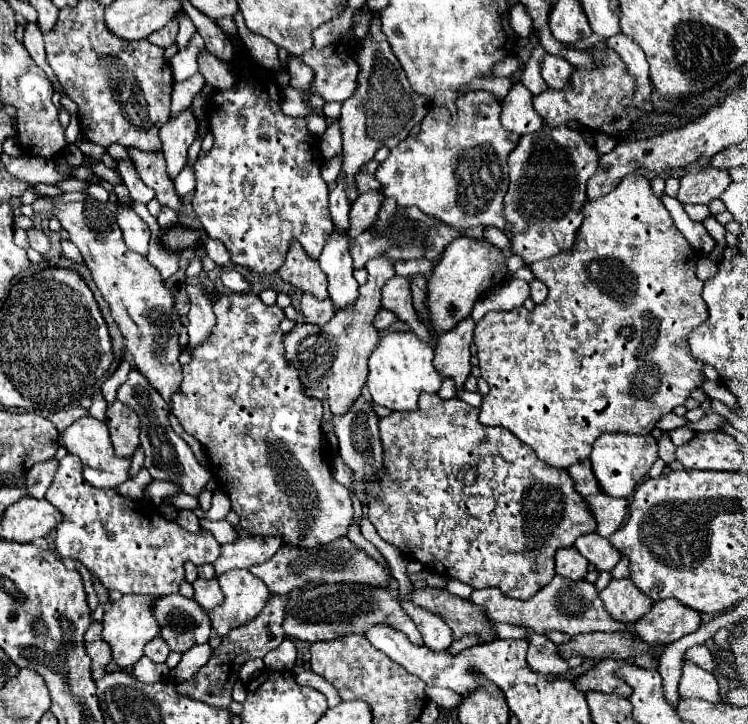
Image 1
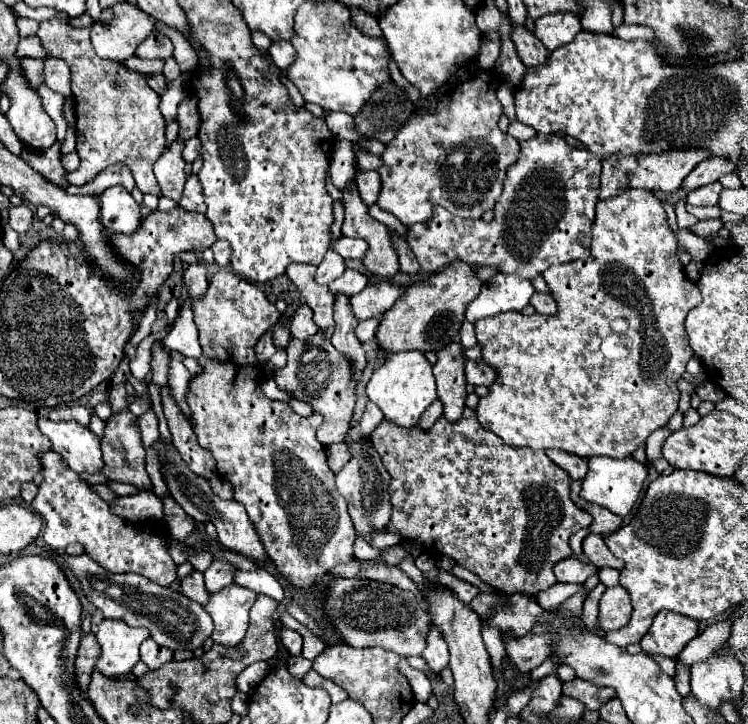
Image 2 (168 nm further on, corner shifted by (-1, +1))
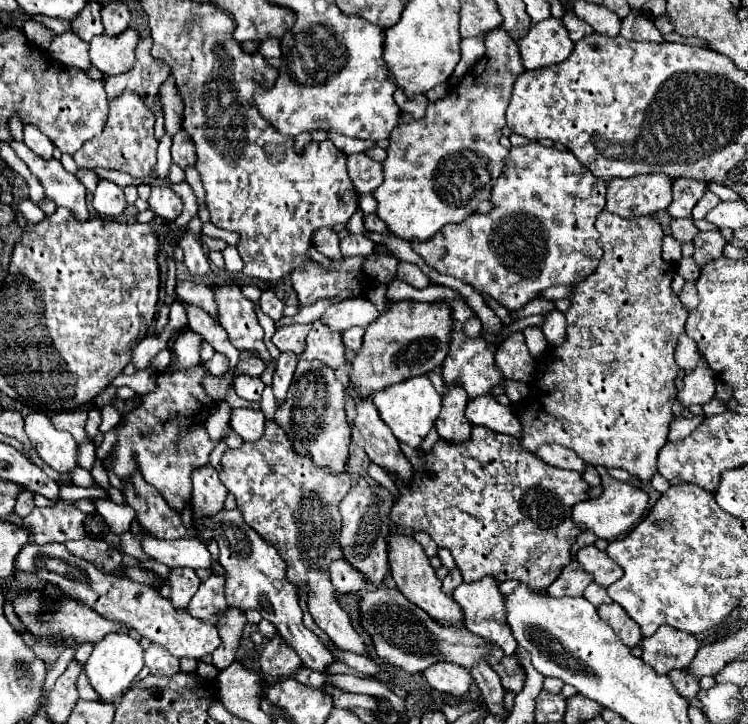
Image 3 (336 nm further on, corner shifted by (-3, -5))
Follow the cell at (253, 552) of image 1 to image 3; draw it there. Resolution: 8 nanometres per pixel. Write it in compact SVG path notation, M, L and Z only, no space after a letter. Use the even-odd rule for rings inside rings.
M211 576L207 582L199 586L195 596L191 598L187 610L193 614L193 618L199 618L203 622L211 622L217 626L219 616L227 610L225 594L223 594L223 576Z

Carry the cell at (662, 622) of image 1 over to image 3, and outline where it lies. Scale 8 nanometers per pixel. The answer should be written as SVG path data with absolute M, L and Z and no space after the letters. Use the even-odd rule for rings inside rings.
M661 626L653 636L643 638L641 648L643 660L653 666L657 674L669 674L669 670L687 668L701 644L691 634Z

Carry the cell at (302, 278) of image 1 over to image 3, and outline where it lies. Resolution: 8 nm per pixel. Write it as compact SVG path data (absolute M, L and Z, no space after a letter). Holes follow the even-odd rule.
M313 322L313 328L307 336L307 346L299 356L299 360L307 360L307 362L319 360L321 364L333 370L341 368L347 362L341 332L331 332L321 322Z

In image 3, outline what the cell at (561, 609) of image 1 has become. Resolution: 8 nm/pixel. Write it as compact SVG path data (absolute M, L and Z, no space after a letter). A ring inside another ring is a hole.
M457 566L445 576L445 580L443 580L443 590L445 590L445 594L449 594L451 596L451 592L459 586L463 582L463 578L461 578L461 572L457 570Z

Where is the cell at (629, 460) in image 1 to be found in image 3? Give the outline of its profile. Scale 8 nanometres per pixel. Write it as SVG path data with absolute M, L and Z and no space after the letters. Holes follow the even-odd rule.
M597 466L597 470L603 480L601 482L601 486L605 488L603 494L599 498L591 498L591 500L575 504L573 512L571 512L571 520L575 524L585 526L585 530L593 532L597 538L613 542L613 540L619 540L619 536L625 536L643 518L643 514L647 510L647 492L637 486L629 486L625 482L611 478L603 466Z

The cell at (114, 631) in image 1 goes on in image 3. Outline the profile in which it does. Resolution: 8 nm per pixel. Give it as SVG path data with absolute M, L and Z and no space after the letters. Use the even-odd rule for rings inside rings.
M125 632L107 634L101 642L95 644L89 660L85 662L85 674L87 674L93 690L107 704L113 704L115 698L121 696L133 684L133 680L141 672L141 668L143 668L143 650L141 650L139 642Z

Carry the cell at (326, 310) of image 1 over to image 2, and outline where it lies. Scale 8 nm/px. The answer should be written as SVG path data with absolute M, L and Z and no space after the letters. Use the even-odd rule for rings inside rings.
M301 304L301 308L297 310L297 316L293 316L293 322L291 322L291 336L299 340L307 340L315 332L317 332L317 326L313 324L313 314L307 304Z

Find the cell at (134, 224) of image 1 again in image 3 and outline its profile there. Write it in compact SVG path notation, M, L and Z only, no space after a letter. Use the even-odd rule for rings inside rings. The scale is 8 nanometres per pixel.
M99 178L97 182L97 190L93 194L93 208L101 214L101 216L107 216L107 218L117 218L123 210L125 210L125 198L123 198L123 190L105 180L105 178Z

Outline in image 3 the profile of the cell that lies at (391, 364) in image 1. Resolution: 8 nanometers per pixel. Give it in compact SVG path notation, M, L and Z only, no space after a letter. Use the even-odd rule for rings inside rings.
M415 376L405 382L393 384L385 390L377 392L373 396L373 402L375 402L375 408L379 408L379 416L383 418L383 422L391 428L393 436L411 448L421 446L421 442L433 428L433 422L441 410L441 396L435 392L433 384L427 376Z

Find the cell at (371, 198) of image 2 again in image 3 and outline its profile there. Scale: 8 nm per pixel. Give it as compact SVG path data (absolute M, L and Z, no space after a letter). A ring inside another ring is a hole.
M351 154L347 158L347 172L359 194L371 194L383 182L383 166L367 154Z

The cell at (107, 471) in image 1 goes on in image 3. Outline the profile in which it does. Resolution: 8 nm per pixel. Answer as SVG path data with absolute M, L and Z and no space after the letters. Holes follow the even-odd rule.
M33 412L25 416L25 434L39 458L57 472L69 474L77 466L77 444L67 432L53 428L49 416Z

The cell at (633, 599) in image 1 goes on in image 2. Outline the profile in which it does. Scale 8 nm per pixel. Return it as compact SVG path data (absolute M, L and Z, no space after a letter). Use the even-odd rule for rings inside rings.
M621 586L607 588L599 600L599 624L603 630L619 630L631 620L629 592Z

